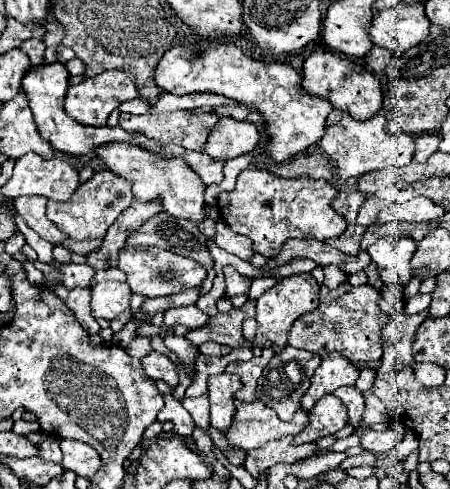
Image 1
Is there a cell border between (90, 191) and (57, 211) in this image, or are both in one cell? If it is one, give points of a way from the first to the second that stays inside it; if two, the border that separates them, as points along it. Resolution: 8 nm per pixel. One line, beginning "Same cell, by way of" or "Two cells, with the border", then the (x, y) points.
Same cell, by way of (79, 207)

